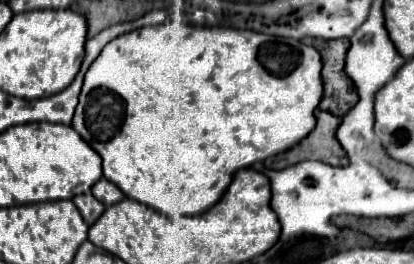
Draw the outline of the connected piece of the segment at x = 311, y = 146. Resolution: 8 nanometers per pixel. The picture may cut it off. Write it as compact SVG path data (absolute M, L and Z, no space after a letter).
M317 110L315 116L317 116L315 130L291 150L279 154L277 160L281 166L291 166L301 160L321 160L331 166L349 166L349 158L335 136L341 118L325 110Z

